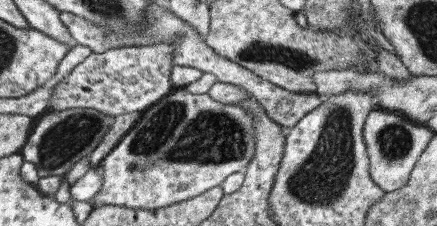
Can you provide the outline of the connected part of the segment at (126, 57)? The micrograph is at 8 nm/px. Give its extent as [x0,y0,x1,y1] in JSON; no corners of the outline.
[49,44,172,117]

